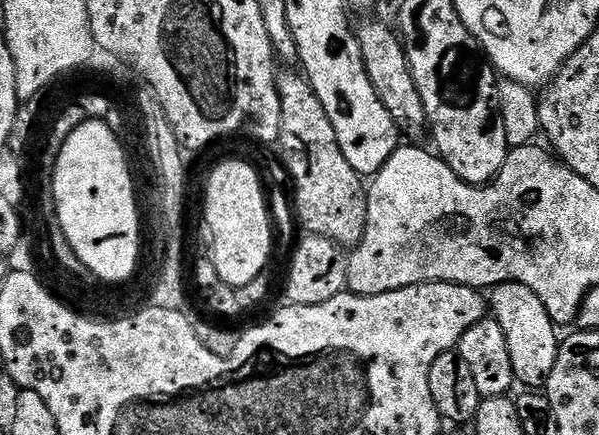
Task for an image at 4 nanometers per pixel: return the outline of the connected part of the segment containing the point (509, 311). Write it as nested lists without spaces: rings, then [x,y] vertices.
[[[505,283],[494,288],[489,295],[489,307],[495,310],[494,322],[501,325],[502,332],[505,333],[506,345],[509,347],[510,360],[513,362],[513,369],[516,380],[522,385],[525,384],[532,390],[540,390],[546,379],[554,371],[556,352],[533,351],[539,343],[539,339],[547,339],[553,330],[552,324],[547,318],[545,305],[541,305],[541,297],[533,293],[523,283]]]

